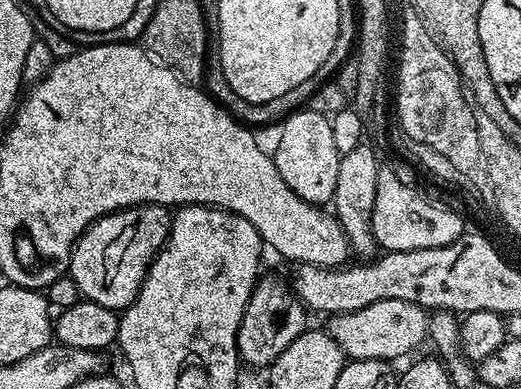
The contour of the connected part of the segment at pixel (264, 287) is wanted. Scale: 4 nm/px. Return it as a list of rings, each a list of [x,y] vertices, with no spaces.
[[[261,276],[252,289],[250,299],[246,303],[246,311],[242,315],[240,330],[236,336],[236,348],[240,360],[248,367],[267,367],[310,328],[309,310],[304,308],[287,280],[279,281],[276,277]]]

